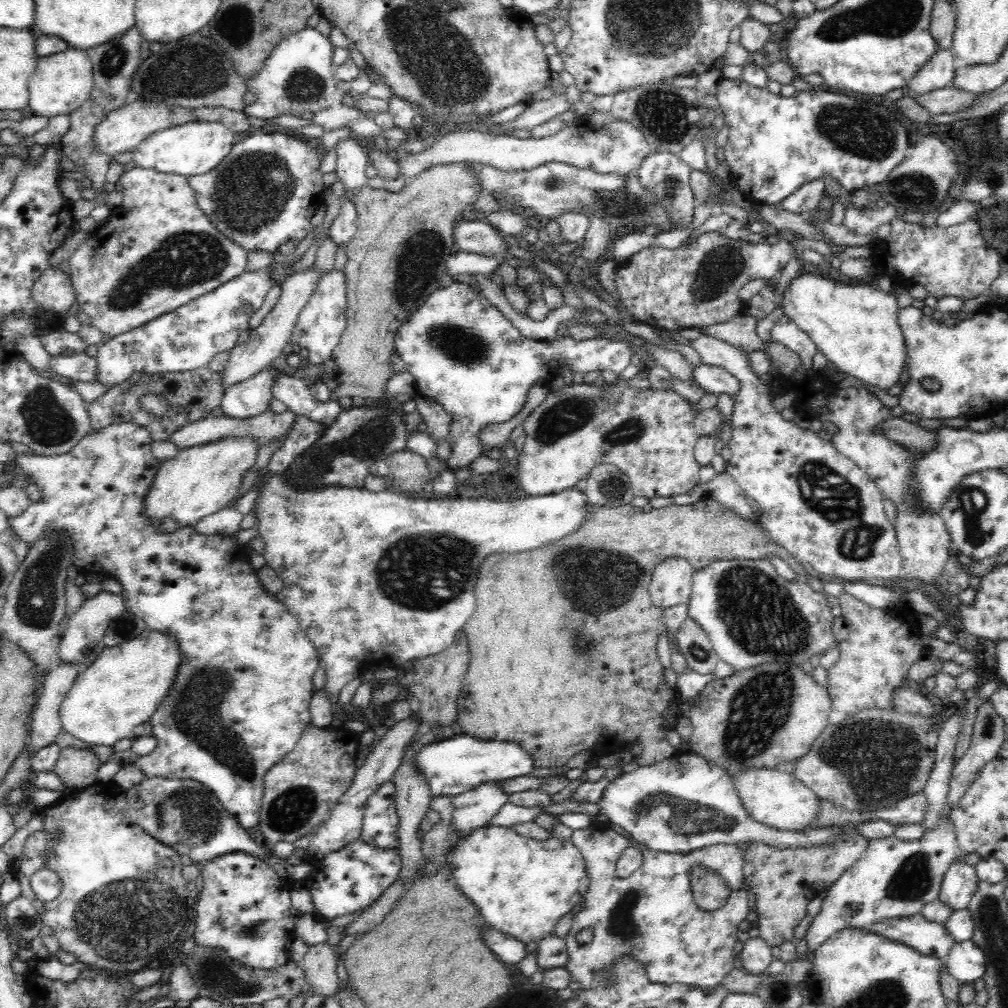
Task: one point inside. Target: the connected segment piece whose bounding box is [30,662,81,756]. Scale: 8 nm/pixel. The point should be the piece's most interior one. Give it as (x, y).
(45, 725)

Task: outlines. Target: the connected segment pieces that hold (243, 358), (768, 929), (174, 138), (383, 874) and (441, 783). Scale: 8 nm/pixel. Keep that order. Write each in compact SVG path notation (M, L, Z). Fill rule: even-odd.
M306 268L291 274L283 280L280 286L281 295L276 306L264 317L258 328L249 330L244 338L229 352L227 363L219 378L220 387L224 391L262 372L276 358L289 350L290 338L292 338L292 332L297 324L300 311L304 308L305 304L308 304L314 290L317 288L319 278L319 272Z
M850 836L846 842L838 842L834 846L812 846L812 848L786 848L776 850L759 841L748 842L749 849L744 852L744 880L753 895L753 909L758 912L758 928L760 937L771 947L778 946L784 940L796 941L792 930L797 926L806 914L806 904L818 896L818 892L824 887L830 886L840 874L843 874L866 848L867 839L859 836Z
M188 122L182 126L169 127L148 136L133 150L133 161L140 169L153 169L161 174L182 177L207 174L231 154L235 146L234 134L234 131L216 122Z
M361 840L328 854L323 862L310 860L309 865L312 872L304 878L302 887L311 892L314 913L324 920L333 920L374 903L394 883L402 867L397 850L380 850Z
M455 735L419 748L416 763L428 781L432 796L458 796L488 781L506 781L528 775L535 768L534 757L514 741L485 741L472 735Z

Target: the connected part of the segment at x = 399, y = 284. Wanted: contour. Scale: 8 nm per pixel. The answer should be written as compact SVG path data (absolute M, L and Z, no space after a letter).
M460 162L430 166L408 182L400 193L391 194L382 190L365 187L352 198L355 205L356 234L347 247L345 275L345 327L338 346L332 356L321 364L323 383L330 391L330 400L341 397L361 397L372 399L388 398L386 381L393 375L390 355L395 350L395 340L400 326L412 318L428 298L440 287L447 275L445 264L452 255L452 225L463 210L469 208L483 191L483 185L475 168Z

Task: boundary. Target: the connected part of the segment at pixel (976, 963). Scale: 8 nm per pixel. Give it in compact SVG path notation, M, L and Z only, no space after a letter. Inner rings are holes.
M972 939L956 943L945 959L945 970L962 983L975 982L987 970L984 951Z

